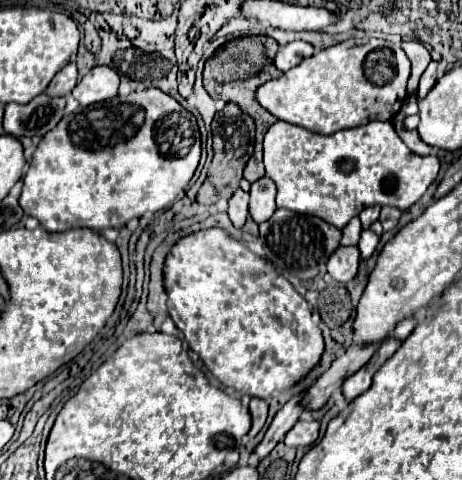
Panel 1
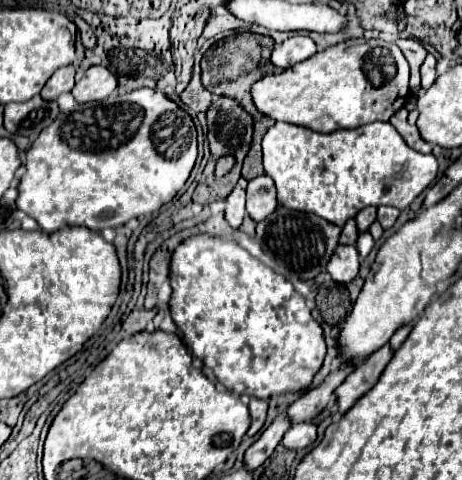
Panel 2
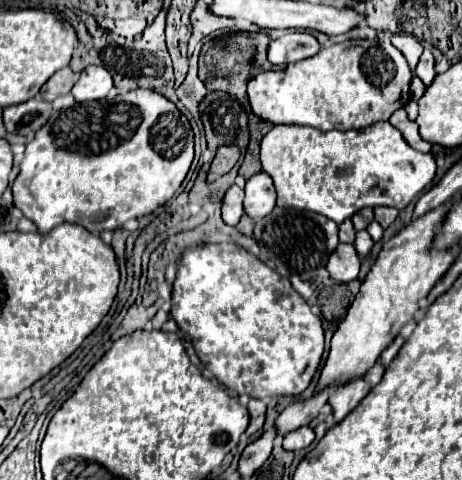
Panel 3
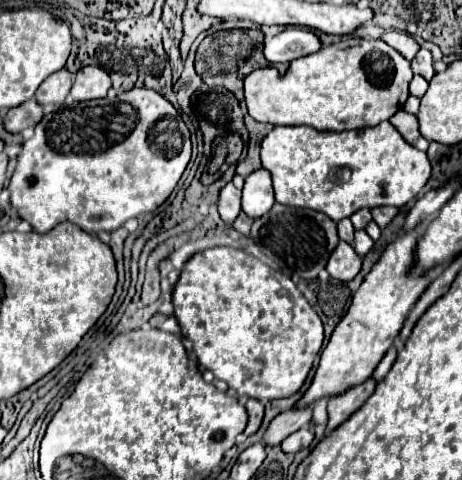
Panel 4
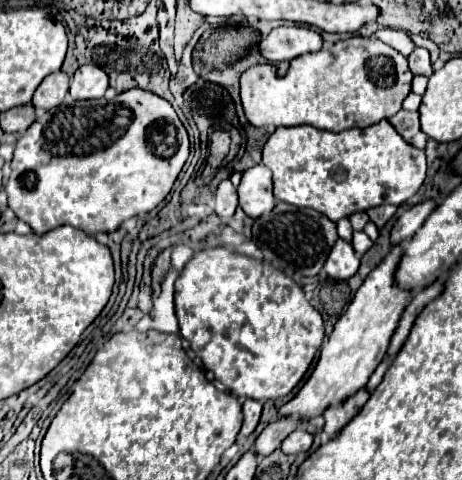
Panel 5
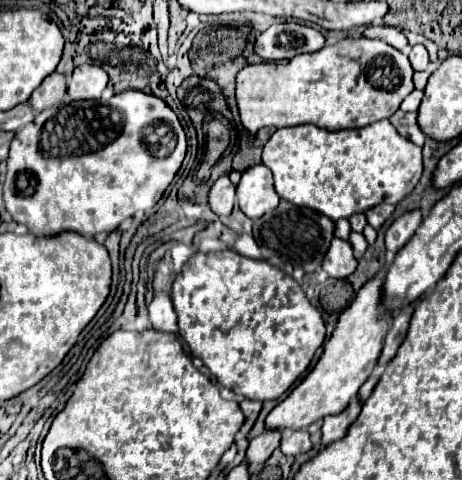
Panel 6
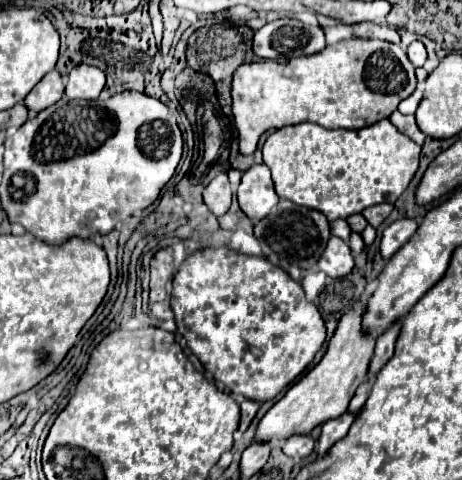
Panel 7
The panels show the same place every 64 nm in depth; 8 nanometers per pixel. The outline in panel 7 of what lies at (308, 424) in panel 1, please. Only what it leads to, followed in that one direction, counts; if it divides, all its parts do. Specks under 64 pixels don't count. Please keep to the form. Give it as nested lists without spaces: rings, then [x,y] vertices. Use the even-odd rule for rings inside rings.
[[[292,436],[282,446],[282,452],[290,458],[306,458],[314,450],[314,440],[310,436]]]

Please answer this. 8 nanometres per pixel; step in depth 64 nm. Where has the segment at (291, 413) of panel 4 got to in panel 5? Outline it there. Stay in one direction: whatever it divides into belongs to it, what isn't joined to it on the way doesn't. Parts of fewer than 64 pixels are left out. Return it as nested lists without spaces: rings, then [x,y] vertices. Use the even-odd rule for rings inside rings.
[[[278,418],[278,420],[270,422],[270,424],[264,428],[264,432],[256,438],[252,450],[256,452],[256,456],[264,458],[264,456],[268,456],[272,450],[276,450],[276,448],[282,444],[282,440],[284,440],[290,432],[294,432],[294,430],[300,428],[300,426],[302,426],[302,422],[298,422],[296,418]]]

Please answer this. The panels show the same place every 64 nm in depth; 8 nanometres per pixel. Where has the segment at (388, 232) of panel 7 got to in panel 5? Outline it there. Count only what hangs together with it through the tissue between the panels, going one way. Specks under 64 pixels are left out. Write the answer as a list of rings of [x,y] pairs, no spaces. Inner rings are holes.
[[[432,200],[420,202],[416,206],[404,210],[402,216],[394,222],[394,226],[390,230],[390,244],[398,246],[398,244],[410,240],[416,234],[416,230],[426,222],[426,218],[430,216],[432,210],[434,210],[434,202]]]

